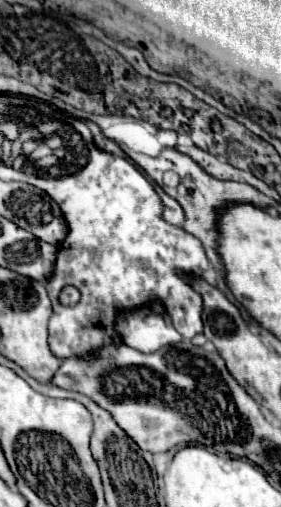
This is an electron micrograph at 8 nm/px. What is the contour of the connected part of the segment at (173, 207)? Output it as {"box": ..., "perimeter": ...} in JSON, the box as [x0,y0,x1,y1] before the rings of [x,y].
{"box":[152,181,182,225],"perimeter":[[[152,181],[152,185],[154,185],[154,189],[156,189],[156,193],[158,193],[158,197],[160,197],[160,201],[162,201],[162,205],[164,205],[164,211],[162,211],[162,219],[164,221],[168,221],[170,225],[182,225],[182,207],[178,205],[178,201],[176,199],[172,199],[172,197],[168,197],[154,181]]]}

